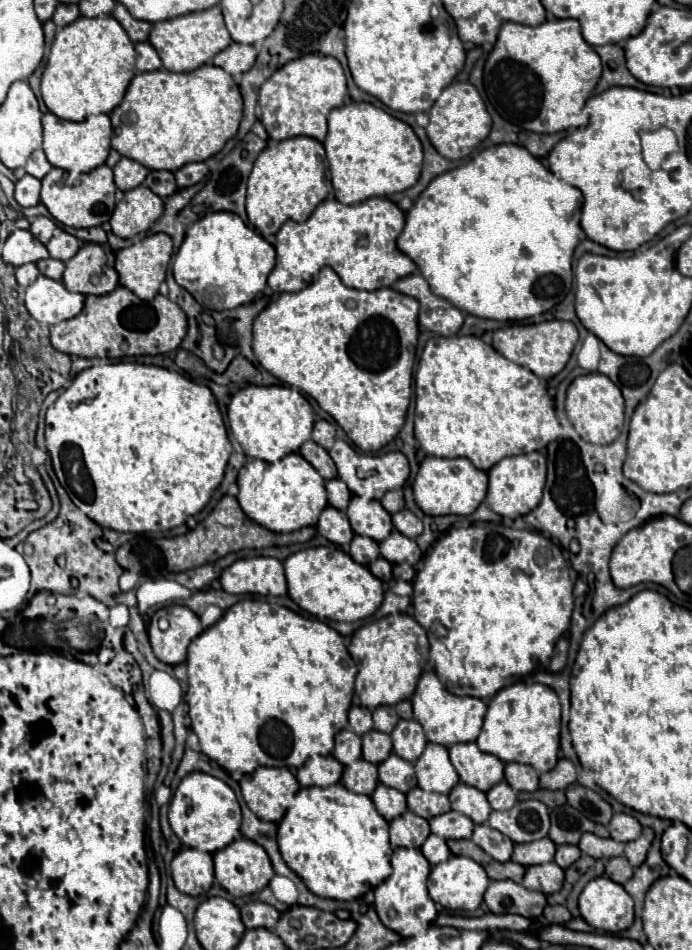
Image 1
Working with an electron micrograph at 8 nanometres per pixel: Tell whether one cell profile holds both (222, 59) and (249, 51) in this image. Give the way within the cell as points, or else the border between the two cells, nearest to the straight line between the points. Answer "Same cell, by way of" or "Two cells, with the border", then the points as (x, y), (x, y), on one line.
Same cell, by way of (235, 52)

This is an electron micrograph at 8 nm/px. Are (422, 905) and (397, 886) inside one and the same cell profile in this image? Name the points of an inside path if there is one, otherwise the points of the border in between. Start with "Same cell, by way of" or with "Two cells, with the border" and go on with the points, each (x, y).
Same cell, by way of (401, 905)

